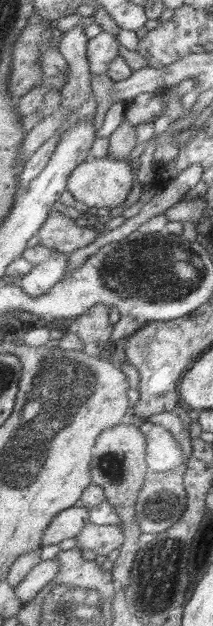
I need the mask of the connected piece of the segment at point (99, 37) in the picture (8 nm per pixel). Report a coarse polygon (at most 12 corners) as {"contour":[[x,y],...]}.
{"contour":[[101,31],[86,44],[91,76],[103,76],[119,43]]}

